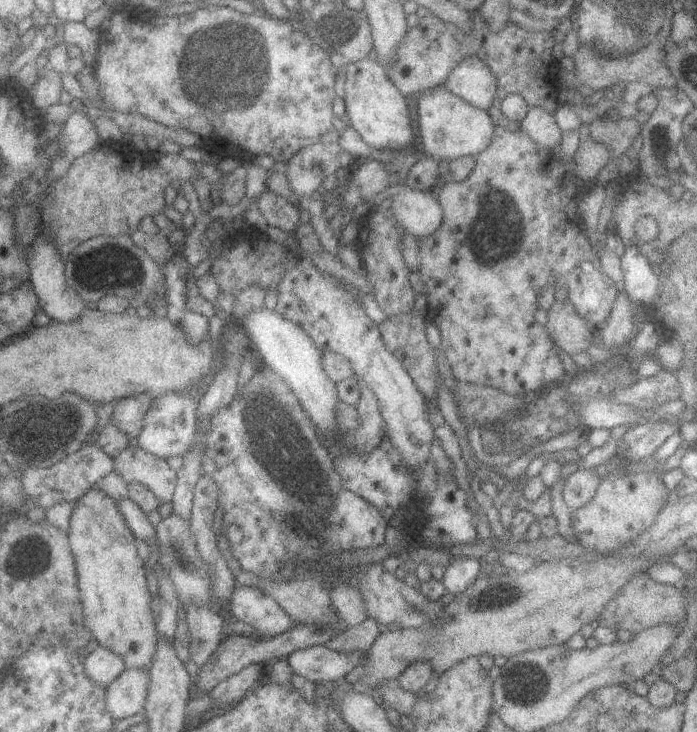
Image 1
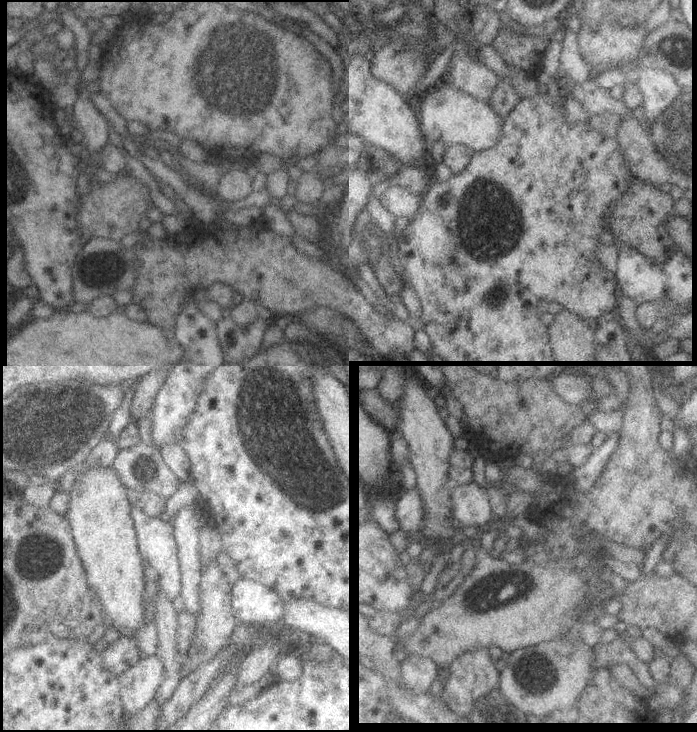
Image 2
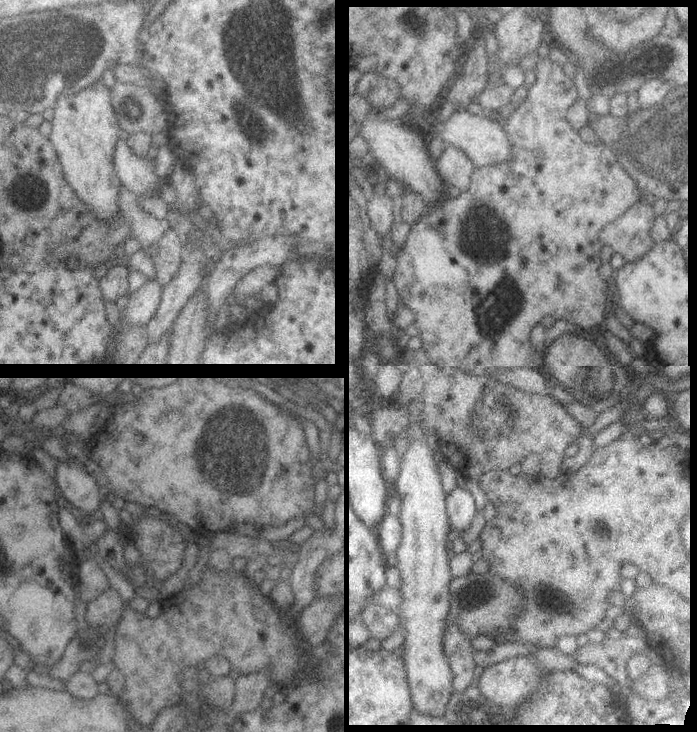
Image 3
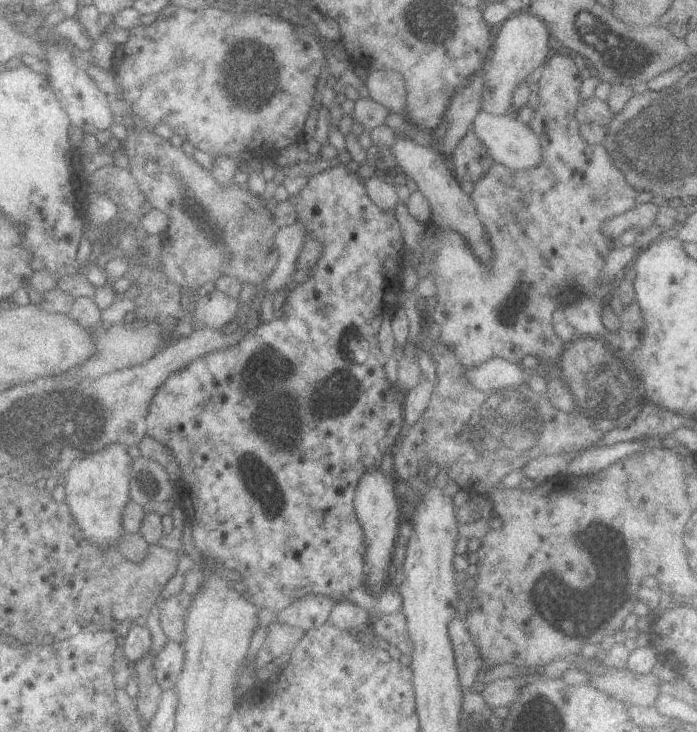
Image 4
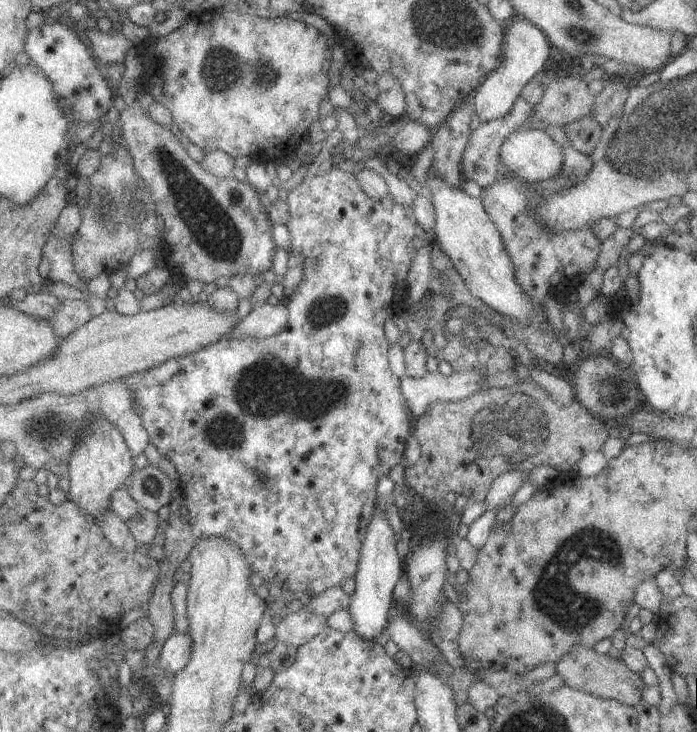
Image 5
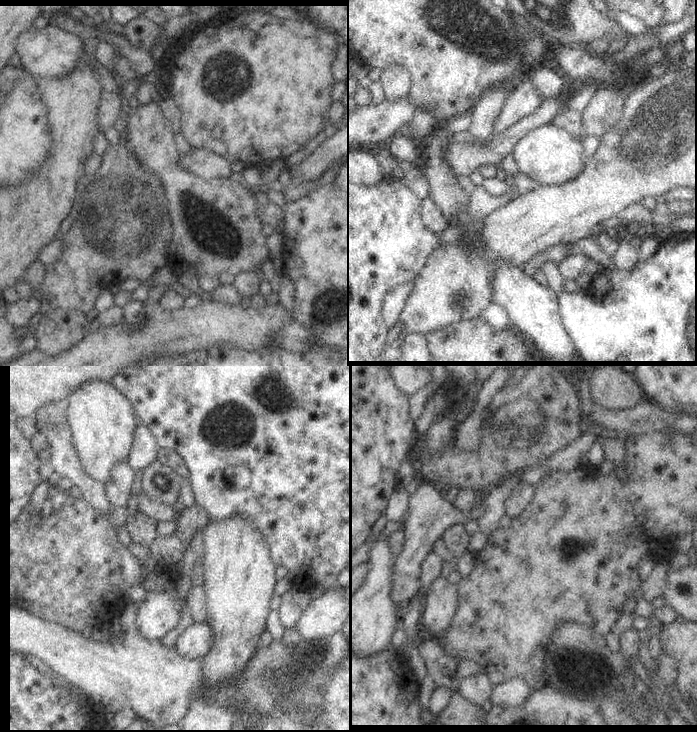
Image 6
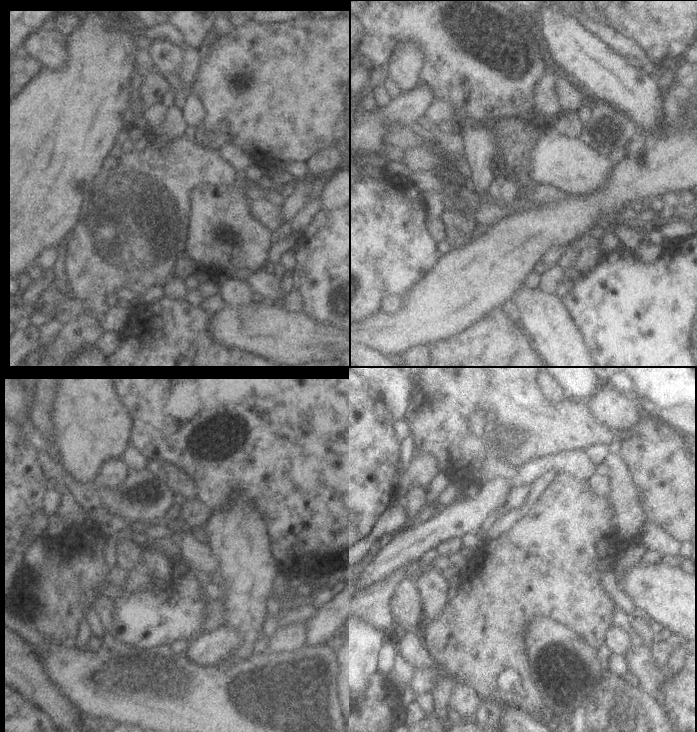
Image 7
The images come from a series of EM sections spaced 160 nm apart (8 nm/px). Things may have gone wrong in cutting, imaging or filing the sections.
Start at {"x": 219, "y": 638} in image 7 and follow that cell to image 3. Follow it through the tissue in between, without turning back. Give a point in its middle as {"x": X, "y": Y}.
{"x": 142, "y": 304}

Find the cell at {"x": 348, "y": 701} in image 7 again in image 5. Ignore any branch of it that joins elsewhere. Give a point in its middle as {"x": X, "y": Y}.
{"x": 380, "y": 568}

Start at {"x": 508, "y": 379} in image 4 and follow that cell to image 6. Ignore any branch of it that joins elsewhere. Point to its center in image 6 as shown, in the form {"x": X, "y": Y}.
{"x": 408, "y": 379}

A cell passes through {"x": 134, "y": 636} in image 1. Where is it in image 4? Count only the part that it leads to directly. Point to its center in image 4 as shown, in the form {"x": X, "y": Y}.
{"x": 97, "y": 487}

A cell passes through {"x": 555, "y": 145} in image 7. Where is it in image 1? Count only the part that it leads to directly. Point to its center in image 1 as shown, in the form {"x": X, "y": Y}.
{"x": 449, "y": 128}

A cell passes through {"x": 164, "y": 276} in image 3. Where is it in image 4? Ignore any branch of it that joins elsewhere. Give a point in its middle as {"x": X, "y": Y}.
{"x": 172, "y": 615}

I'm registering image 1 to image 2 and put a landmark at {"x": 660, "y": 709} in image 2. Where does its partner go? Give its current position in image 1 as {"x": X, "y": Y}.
{"x": 650, "y": 719}

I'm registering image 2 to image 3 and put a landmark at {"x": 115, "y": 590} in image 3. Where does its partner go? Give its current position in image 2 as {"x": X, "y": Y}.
{"x": 126, "y": 213}

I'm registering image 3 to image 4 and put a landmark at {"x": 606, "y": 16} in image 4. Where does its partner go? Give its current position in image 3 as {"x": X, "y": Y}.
{"x": 596, "y": 22}

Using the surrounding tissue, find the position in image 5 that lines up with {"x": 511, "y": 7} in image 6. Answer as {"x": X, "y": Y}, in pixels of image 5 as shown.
{"x": 513, "y": 12}

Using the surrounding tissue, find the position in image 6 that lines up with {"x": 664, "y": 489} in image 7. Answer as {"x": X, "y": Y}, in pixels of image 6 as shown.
{"x": 670, "y": 480}

